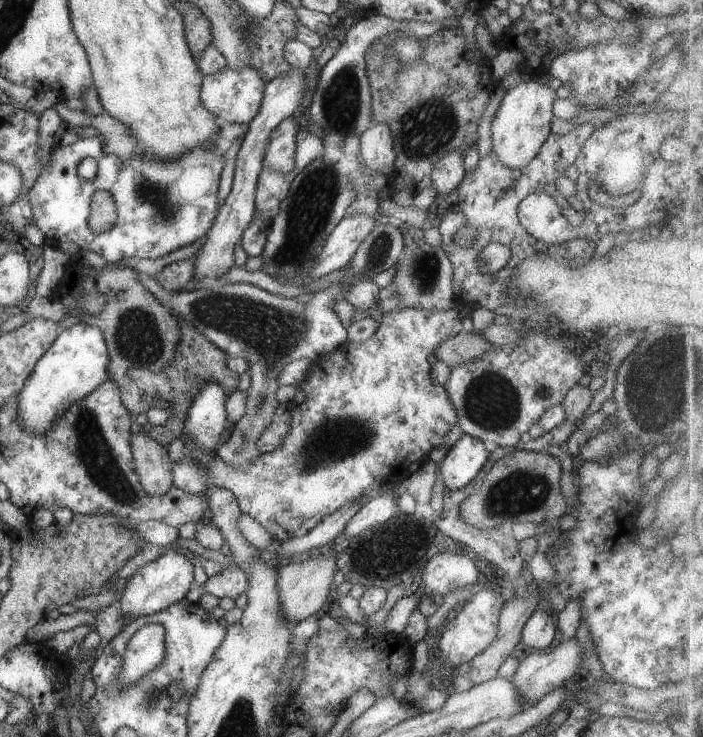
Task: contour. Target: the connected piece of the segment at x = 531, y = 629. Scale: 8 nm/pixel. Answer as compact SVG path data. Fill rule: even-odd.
M541 605L526 622L521 632L521 642L534 650L548 650L556 636L556 618L552 612Z

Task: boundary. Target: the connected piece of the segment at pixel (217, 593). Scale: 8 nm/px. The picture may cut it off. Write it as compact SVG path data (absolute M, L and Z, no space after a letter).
M226 568L224 572L212 576L203 584L206 593L219 599L231 598L232 600L237 599L244 592L246 593L247 586L248 576L238 568Z

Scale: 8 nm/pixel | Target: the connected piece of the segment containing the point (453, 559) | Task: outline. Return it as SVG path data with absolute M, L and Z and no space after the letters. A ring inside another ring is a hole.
M436 554L424 568L420 588L422 596L440 594L444 597L458 588L474 584L480 576L474 560L464 554Z

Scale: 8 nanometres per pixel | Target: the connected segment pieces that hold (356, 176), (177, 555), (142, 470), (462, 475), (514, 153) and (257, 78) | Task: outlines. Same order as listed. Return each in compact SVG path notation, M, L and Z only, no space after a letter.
M374 13L365 18L360 18L358 22L347 28L344 43L340 44L336 52L326 55L322 64L322 70L320 70L320 78L318 78L316 90L314 90L314 96L312 96L312 104L310 104L310 118L314 122L318 122L326 130L326 136L322 136L324 154L320 158L312 160L294 178L294 181L290 184L288 195L280 204L278 214L272 218L267 229L267 240L262 252L261 270L269 274L276 282L284 284L284 286L302 287L304 290L312 291L314 276L310 272L312 272L312 266L314 266L314 258L322 252L324 242L328 240L332 230L344 219L346 209L352 202L367 195L373 195L380 201L392 198L394 195L390 190L390 178L386 177L386 174L382 174L382 172L370 170L360 157L362 132L371 129L375 124L372 121L370 80L368 80L368 74L366 74L365 62L365 54L369 46L388 33L400 32L421 39L422 37L432 36L438 30L444 29L443 27L444 21L434 21L433 23L407 20L393 21Z
M170 550L156 561L138 568L136 574L128 579L117 606L122 616L130 623L136 618L166 610L168 606L181 602L180 600L184 601L194 582L194 565L191 559L186 558L182 552Z
M136 432L130 438L135 472L139 482L150 496L160 496L173 488L172 461L168 448L152 440L144 432Z
M463 434L438 467L440 480L450 491L460 490L487 469L490 453L482 440Z
M534 76L528 82L520 82L514 88L505 90L505 96L492 120L492 150L508 168L525 170L530 160L540 152L540 148L551 134L553 102L556 90L539 84Z
M224 66L220 72L203 76L200 100L206 106L206 110L214 114L217 120L221 119L229 124L249 124L262 108L266 86L267 83L262 80L262 76L250 66L236 68L236 70Z

